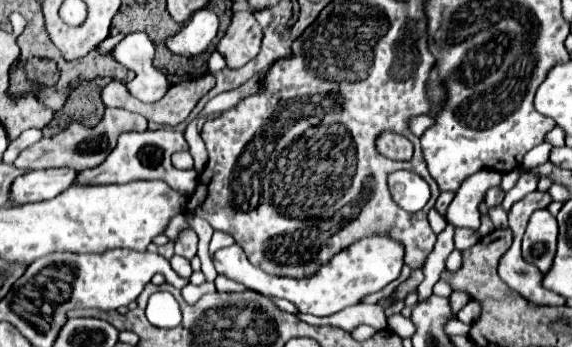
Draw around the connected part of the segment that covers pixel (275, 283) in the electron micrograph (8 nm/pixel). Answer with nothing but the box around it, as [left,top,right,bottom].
[213,236,403,316]

